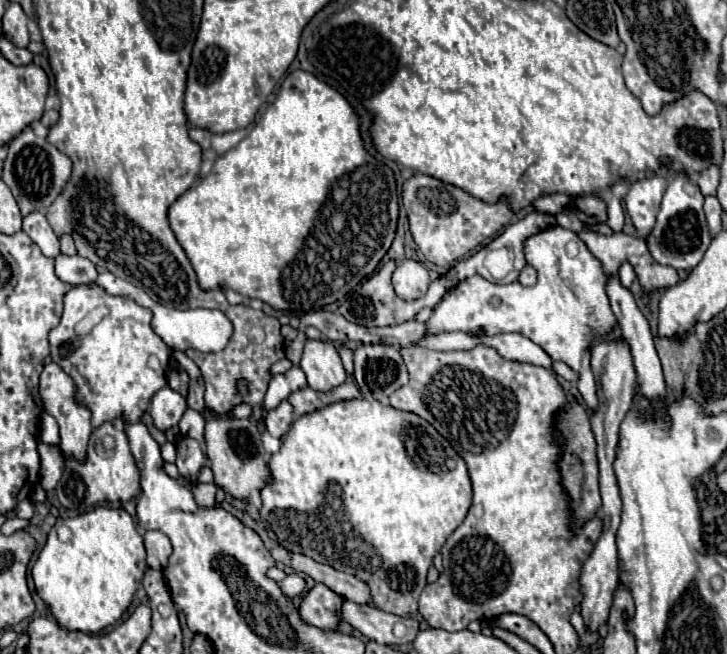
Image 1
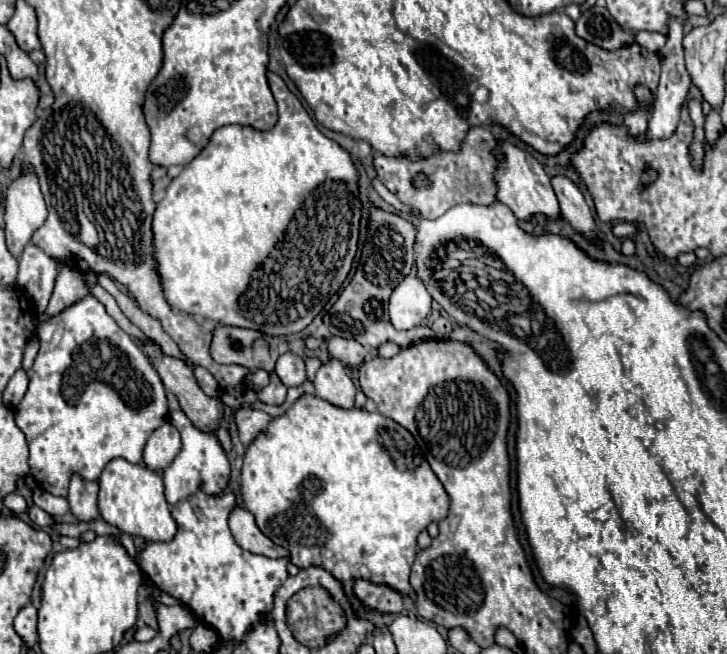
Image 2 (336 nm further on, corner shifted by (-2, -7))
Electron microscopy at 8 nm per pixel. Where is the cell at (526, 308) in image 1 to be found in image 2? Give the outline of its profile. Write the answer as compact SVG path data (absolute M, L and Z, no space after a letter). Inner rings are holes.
M499 143L499 147L493 153L501 161L501 169L495 175L497 185L499 185L497 199L503 205L507 205L519 221L531 221L537 213L541 213L543 217L547 217L551 221L559 221L561 219L561 209L559 209L557 195L553 191L551 179L547 177L543 167L535 161L535 157L531 157L529 153L517 149L509 143Z

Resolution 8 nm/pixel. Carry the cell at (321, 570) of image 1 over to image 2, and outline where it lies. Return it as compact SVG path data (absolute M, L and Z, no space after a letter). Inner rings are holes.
M235 509L229 517L229 527L231 533L235 537L235 541L239 543L239 547L243 551L255 553L255 555L265 555L265 557L289 557L289 549L283 549L279 545L275 545L271 539L267 539L259 527L255 525L255 519L251 517L251 513L247 509Z

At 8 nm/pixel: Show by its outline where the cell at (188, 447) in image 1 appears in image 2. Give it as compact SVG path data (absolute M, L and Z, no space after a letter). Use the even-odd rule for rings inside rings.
M173 411L169 417L169 423L177 427L183 439L183 447L179 455L173 459L173 463L163 471L163 483L165 483L165 497L171 505L175 505L181 499L187 499L195 491L205 491L207 495L219 495L227 483L229 483L229 459L225 451L221 449L219 441L211 433L201 433L193 427L193 423L187 419L183 411Z

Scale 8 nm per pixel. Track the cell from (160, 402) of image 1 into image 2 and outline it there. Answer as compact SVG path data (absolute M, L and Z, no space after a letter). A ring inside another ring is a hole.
M165 421L151 433L145 445L143 463L155 471L163 471L175 459L179 449L181 449L179 431L169 421Z

